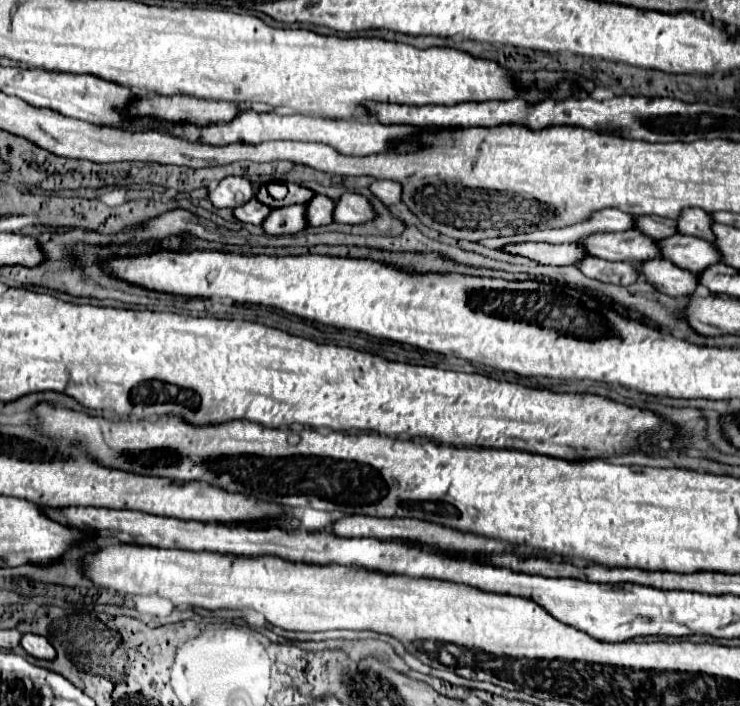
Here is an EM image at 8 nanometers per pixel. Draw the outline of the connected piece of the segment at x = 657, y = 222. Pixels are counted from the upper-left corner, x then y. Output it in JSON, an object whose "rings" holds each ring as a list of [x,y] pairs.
{"rings":[[[637,217],[635,229],[643,231],[645,235],[649,235],[653,239],[659,239],[659,241],[677,233],[675,221],[665,219],[665,217]]]}

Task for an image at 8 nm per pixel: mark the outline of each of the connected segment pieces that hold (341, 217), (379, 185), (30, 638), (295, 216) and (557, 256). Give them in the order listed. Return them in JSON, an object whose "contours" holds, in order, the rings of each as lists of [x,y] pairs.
{"contours":[[[[345,193],[339,197],[337,207],[335,207],[335,221],[339,223],[349,223],[349,225],[359,225],[373,221],[377,217],[371,201],[365,195],[357,193]]],[[[375,181],[369,189],[385,203],[385,205],[397,205],[401,203],[401,183],[397,181]]],[[[25,633],[21,637],[21,647],[37,659],[53,659],[55,657],[55,649],[51,647],[51,643],[43,635],[37,635],[37,633]]],[[[291,205],[291,207],[279,207],[269,213],[269,217],[263,221],[263,229],[269,235],[289,235],[299,233],[307,227],[305,217],[305,205]]],[[[519,243],[509,245],[505,251],[529,257],[541,265],[577,265],[587,257],[583,245],[551,245],[551,243]]]]}

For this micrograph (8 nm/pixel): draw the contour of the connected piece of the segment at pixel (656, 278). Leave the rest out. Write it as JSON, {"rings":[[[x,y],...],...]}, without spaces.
{"rings":[[[653,259],[643,263],[641,273],[657,291],[669,297],[691,297],[699,285],[699,277],[687,269],[673,265],[669,259]]]}

